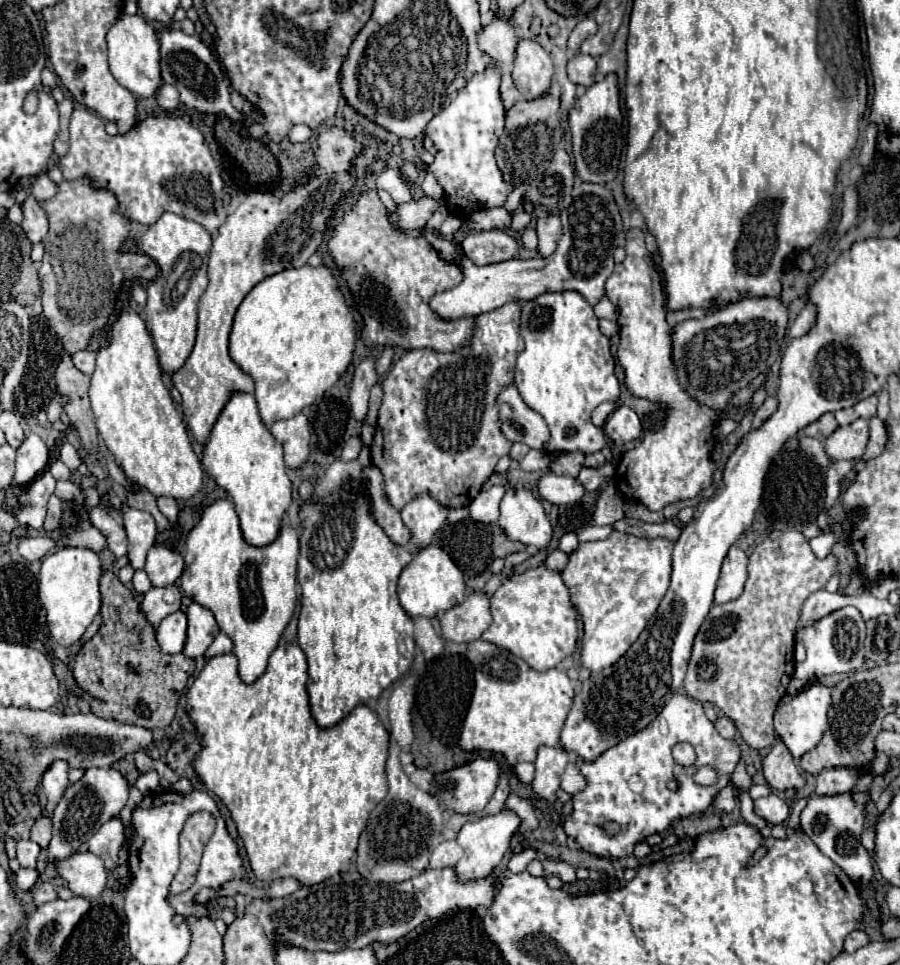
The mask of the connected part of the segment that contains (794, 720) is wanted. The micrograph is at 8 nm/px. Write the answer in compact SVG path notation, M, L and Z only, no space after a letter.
M810 683L810 685L806 685L806 689L802 689L802 693L794 695L790 703L782 705L776 711L774 729L780 735L780 739L786 743L786 747L792 751L794 759L800 759L804 753L808 753L810 749L814 749L820 743L822 733L826 731L826 725L828 725L830 705L832 705L832 685Z

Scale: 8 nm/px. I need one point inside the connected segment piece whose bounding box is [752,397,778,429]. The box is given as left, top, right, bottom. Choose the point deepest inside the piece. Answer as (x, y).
(770, 405)

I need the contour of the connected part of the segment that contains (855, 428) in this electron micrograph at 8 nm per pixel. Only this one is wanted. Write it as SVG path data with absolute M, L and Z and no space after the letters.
M858 419L846 427L838 427L826 441L826 453L834 459L858 459L868 445L868 421Z

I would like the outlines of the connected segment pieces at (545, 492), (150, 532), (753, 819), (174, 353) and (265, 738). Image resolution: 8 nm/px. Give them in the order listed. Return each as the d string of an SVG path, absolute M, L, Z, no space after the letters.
M556 473L542 475L538 479L536 489L538 489L540 497L552 505L574 505L584 495L584 487L578 479L566 477L566 475L556 475Z
M112 487L104 489L104 493L100 497L100 503L106 505L108 509L118 511L118 515L122 517L126 535L128 535L128 559L130 559L130 565L134 569L144 569L146 553L154 545L154 539L156 539L156 523L154 523L154 519L150 517L150 513L132 509L126 503L122 503L118 499L118 495L112 491Z
M742 791L742 793L740 793L740 811L742 811L742 817L744 817L746 823L758 827L759 830L766 827L766 821L760 819L760 817L754 813L754 809L752 809L752 797L748 795L748 791Z
M164 213L140 239L140 249L160 265L160 277L146 285L146 325L160 357L160 367L172 375L190 357L196 339L198 301L208 285L206 267L210 253L210 233L196 221L176 213Z
M286 643L280 645L272 655L270 655L270 663L266 667L266 673L254 681L252 685L246 685L240 677L238 677L238 659L234 653L228 655L218 655L212 657L204 669L200 671L200 675L194 679L194 683L190 685L188 693L186 693L186 711L188 717L192 721L192 725L196 727L198 735L200 735L200 751L194 757L194 771L198 775L198 779L206 785L206 789L210 793L214 793L230 811L232 821L236 825L238 837L244 841L244 849L246 855L250 859L250 867L256 875L258 881L270 883L278 877L294 877L298 879L302 885L316 885L322 883L324 879L336 875L336 873L344 873L350 867L350 859L356 853L358 847L358 837L368 821L370 811L376 807L378 801L384 799L388 785L386 785L386 759L388 759L388 745L390 745L390 735L384 729L384 725L380 723L376 711L372 711L368 705L358 705L348 717L344 717L338 725L330 727L330 729L320 729L310 713L310 705L308 705L308 693L306 693L306 657L302 653L302 649L296 643Z

